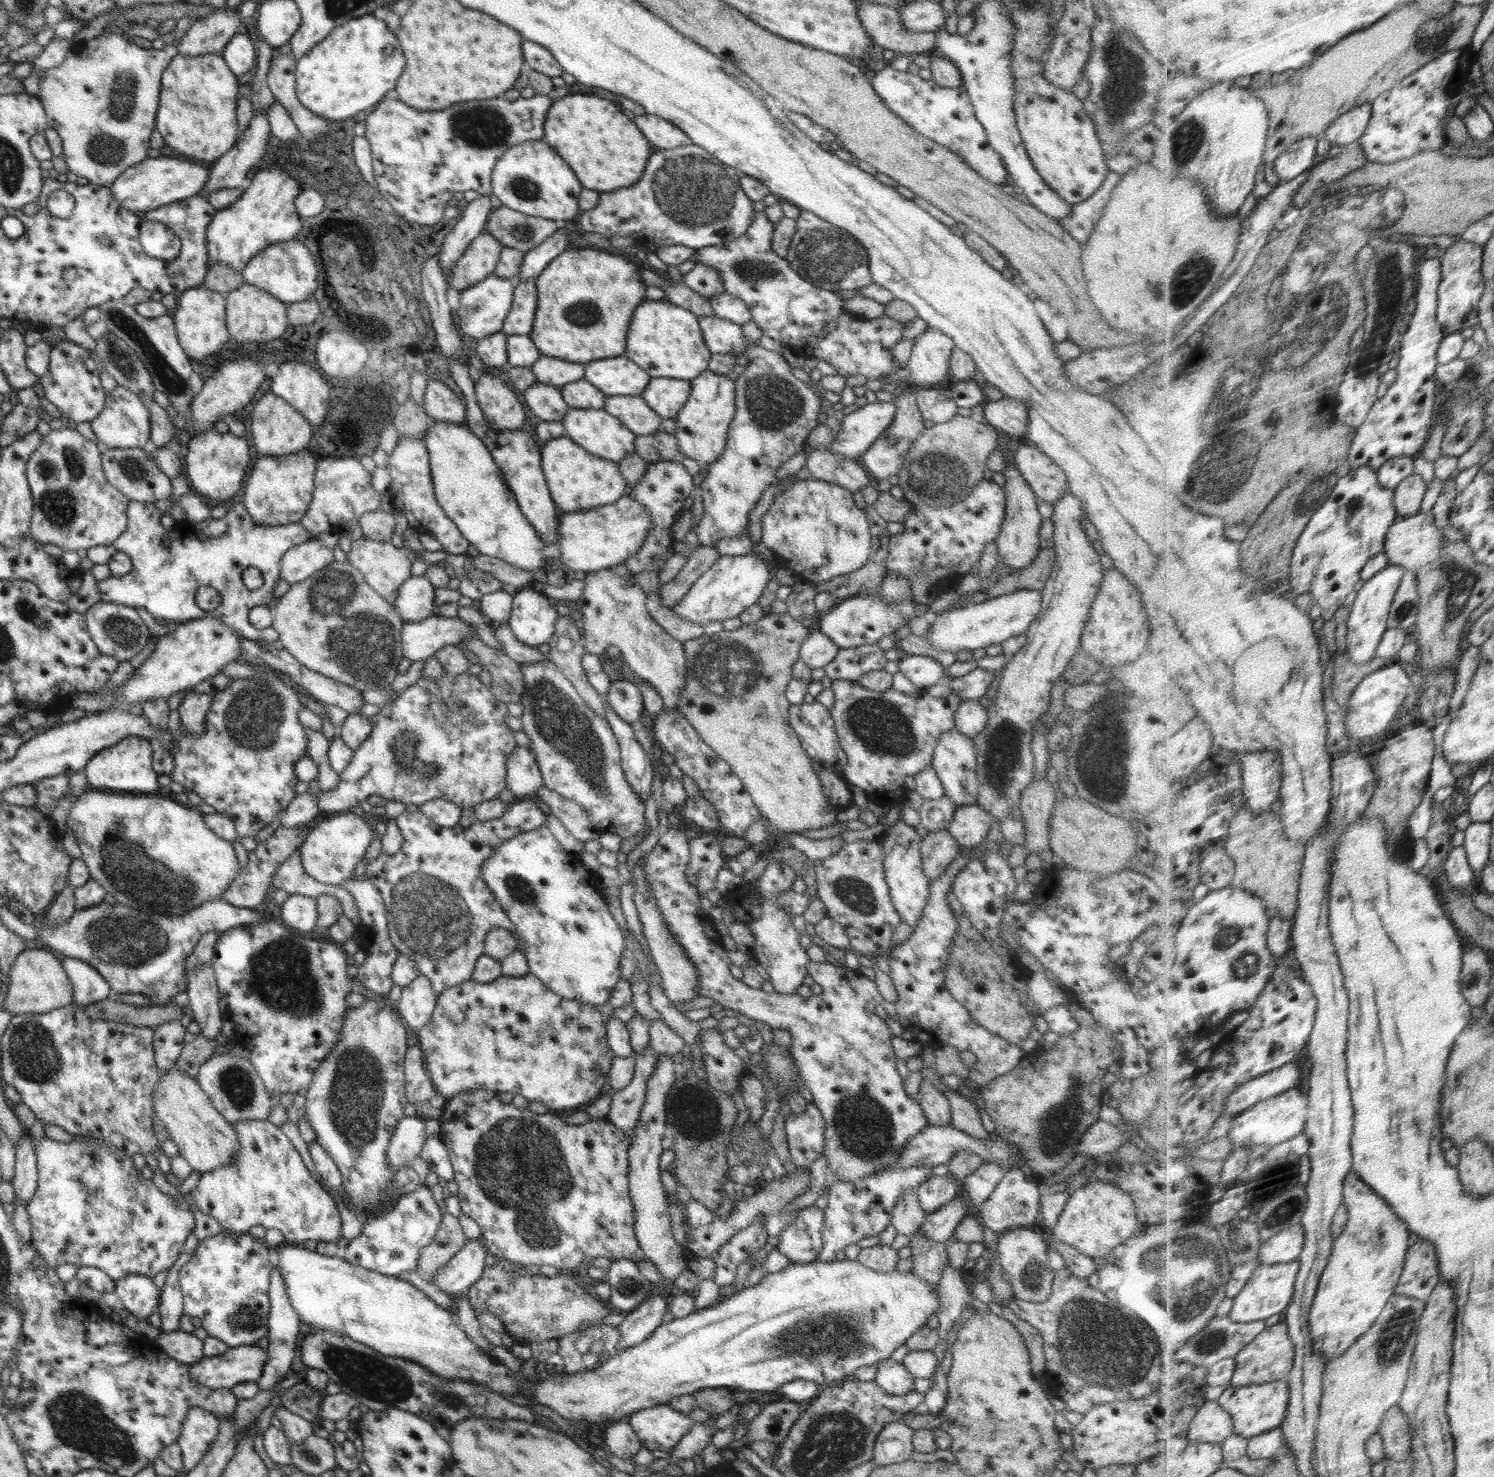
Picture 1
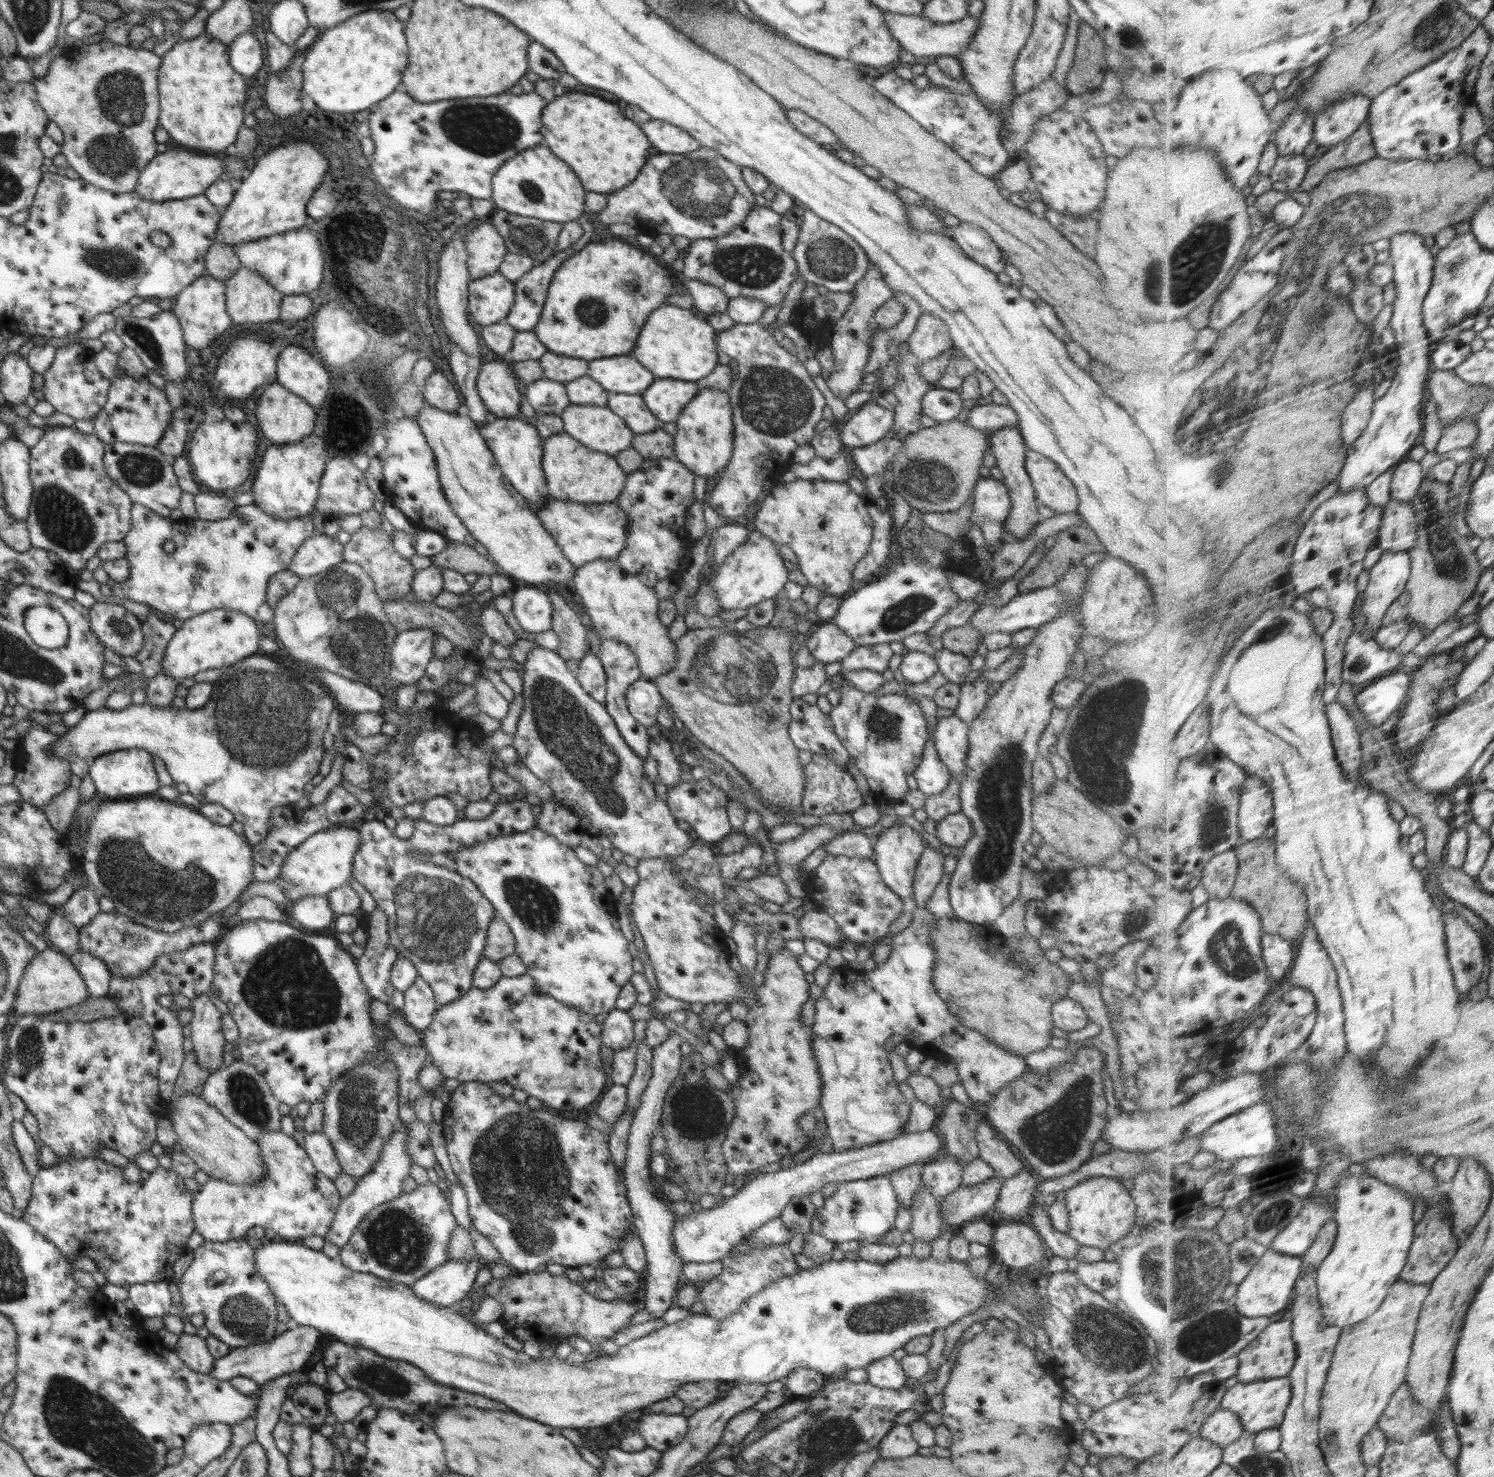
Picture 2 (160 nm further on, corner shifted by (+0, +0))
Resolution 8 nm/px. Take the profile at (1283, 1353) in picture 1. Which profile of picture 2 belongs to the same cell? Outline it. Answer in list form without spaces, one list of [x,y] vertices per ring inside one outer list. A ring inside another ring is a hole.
[[[1280,1320],[1272,1323],[1256,1339],[1250,1343],[1240,1354],[1242,1364],[1238,1373],[1238,1378],[1242,1383],[1263,1381],[1271,1378],[1284,1378],[1295,1369],[1299,1360],[1299,1346],[1294,1338],[1294,1321]]]

